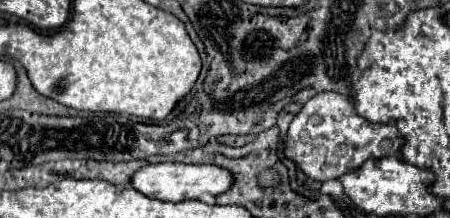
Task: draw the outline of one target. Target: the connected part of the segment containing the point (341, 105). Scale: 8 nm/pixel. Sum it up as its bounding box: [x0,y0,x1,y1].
[283,92,403,182]

